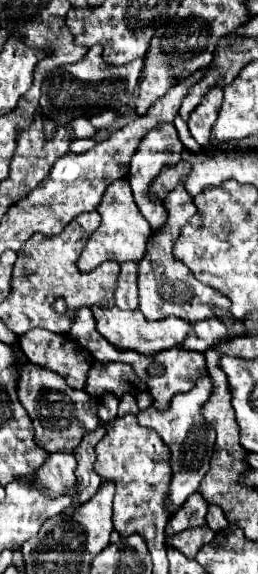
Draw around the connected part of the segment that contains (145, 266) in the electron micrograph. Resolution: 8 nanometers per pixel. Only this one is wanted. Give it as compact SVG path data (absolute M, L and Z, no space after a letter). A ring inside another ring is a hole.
M177 186L165 198L165 210L169 212L167 222L157 232L151 234L149 248L143 256L143 260L137 264L139 310L143 312L143 316L147 320L161 320L165 316L177 316L177 318L187 320L187 322L199 322L199 320L209 318L209 316L203 316L203 314L213 316L213 308L217 308L217 306L229 310L229 300L221 292L217 292L215 288L209 288L209 286L201 284L199 280L195 280L195 276L185 268L185 264L181 264L179 260L173 258L173 244L179 238L181 226L197 212L193 198L185 192L183 186Z

